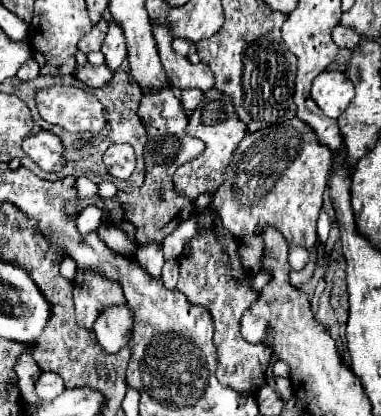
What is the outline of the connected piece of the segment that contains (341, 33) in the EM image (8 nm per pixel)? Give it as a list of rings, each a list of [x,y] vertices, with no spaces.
[[[337,25],[337,27],[333,29],[333,41],[335,41],[339,47],[349,47],[349,49],[353,49],[353,47],[355,47],[355,33],[353,33],[353,29],[349,29],[349,27]]]

